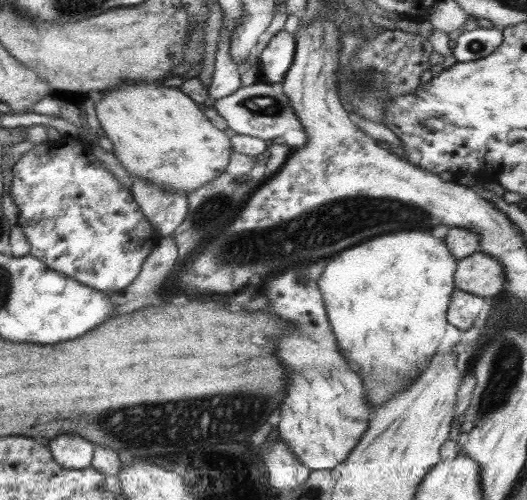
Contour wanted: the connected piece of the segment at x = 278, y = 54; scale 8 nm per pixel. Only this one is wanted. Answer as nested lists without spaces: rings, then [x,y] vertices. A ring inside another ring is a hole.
[[[280,29],[272,35],[257,60],[258,80],[270,84],[280,83],[292,62],[294,51],[295,40],[290,33]]]

